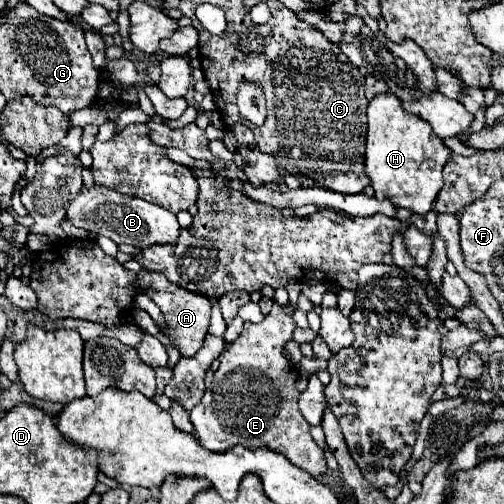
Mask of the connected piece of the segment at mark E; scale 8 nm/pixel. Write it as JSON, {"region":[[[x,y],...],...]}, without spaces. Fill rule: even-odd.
{"region":[[[279,304],[273,305],[270,314],[262,322],[257,324],[246,322],[238,340],[232,342],[230,348],[220,356],[220,368],[214,372],[212,388],[208,388],[202,400],[192,408],[190,420],[194,424],[200,444],[210,452],[228,452],[238,444],[242,444],[248,450],[268,448],[284,454],[294,466],[318,478],[326,472],[326,458],[322,448],[310,436],[310,424],[302,418],[298,410],[300,396],[300,392],[296,390],[298,368],[294,368],[292,374],[290,360],[284,356],[284,344],[292,340],[294,330],[296,322],[292,314],[285,313]],[[244,370],[250,370],[260,376],[252,376],[250,380],[246,378]],[[260,386],[262,388],[270,386],[268,392],[274,392],[274,398],[270,400],[266,396],[260,396],[262,394]],[[236,388],[244,392],[240,404],[236,404],[230,398],[230,392]],[[246,400],[250,400],[252,404],[250,402],[246,404]]]}

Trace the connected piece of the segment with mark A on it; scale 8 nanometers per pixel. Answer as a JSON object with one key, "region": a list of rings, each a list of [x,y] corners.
{"region":[[[140,270],[136,284],[136,290],[140,290],[142,294],[150,296],[154,300],[154,304],[160,308],[162,318],[164,318],[164,326],[162,332],[172,340],[172,346],[180,352],[180,356],[184,358],[192,358],[196,356],[196,352],[202,348],[208,324],[210,324],[210,308],[212,308],[212,300],[202,296],[202,294],[194,294],[188,292],[176,284],[172,284],[164,274],[160,272],[150,272],[150,270]]]}

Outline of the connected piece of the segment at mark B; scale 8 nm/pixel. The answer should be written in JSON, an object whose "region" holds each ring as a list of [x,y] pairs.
{"region":[[[82,184],[80,192],[66,208],[66,220],[72,222],[76,228],[108,236],[116,244],[132,244],[136,248],[148,248],[152,244],[174,244],[180,232],[176,214],[168,212],[166,208],[160,208],[156,204],[144,202],[128,194],[120,194],[112,188],[104,188],[98,184],[90,188]]]}

